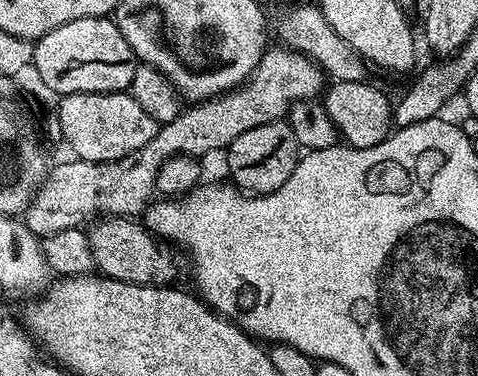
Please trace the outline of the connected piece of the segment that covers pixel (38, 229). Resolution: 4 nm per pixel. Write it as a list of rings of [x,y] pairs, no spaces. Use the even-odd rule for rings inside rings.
[[[271,47],[259,60],[259,66],[251,72],[243,84],[228,93],[221,93],[218,97],[212,97],[206,101],[192,104],[191,109],[184,108],[167,125],[160,125],[157,135],[145,143],[137,151],[125,155],[116,161],[81,161],[70,159],[64,165],[59,165],[48,172],[43,180],[41,188],[35,192],[35,198],[27,204],[25,210],[25,223],[29,231],[33,231],[36,237],[42,239],[49,235],[55,235],[57,231],[77,229],[94,222],[96,219],[106,215],[108,217],[129,217],[134,218],[150,206],[157,190],[157,171],[170,157],[182,155],[203,159],[206,153],[215,153],[226,150],[227,146],[237,139],[237,135],[245,135],[245,131],[253,131],[253,127],[261,127],[261,123],[273,123],[286,118],[287,112],[298,101],[309,101],[318,98],[325,89],[325,74],[323,68],[315,62],[312,57],[304,53],[298,53],[286,47]]]

